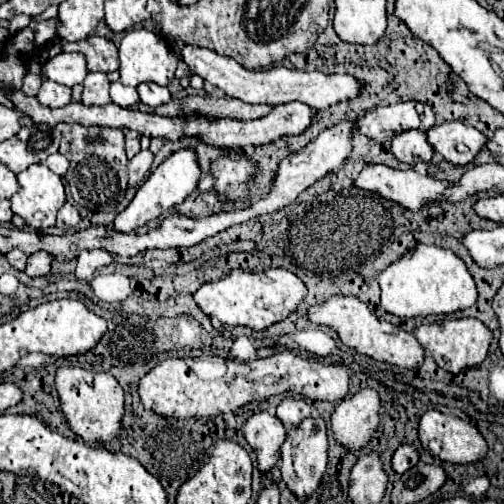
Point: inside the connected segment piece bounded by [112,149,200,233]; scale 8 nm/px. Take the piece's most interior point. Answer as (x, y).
(177, 177)

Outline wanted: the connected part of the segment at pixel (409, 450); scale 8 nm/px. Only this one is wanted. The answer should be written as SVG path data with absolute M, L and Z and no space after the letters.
M400 445L392 455L392 469L396 473L404 473L418 463L418 451L412 445Z

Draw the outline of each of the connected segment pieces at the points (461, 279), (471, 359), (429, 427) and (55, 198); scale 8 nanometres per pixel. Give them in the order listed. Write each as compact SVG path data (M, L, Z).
M418 243L412 251L406 251L396 263L386 267L378 275L380 283L380 307L402 319L428 317L428 315L450 315L472 307L476 303L478 291L472 275L460 257L450 249L438 249L434 245Z
M468 317L468 319L446 319L442 323L430 323L430 325L422 325L416 327L414 331L416 339L420 341L420 345L434 357L434 361L450 371L450 373L460 373L466 371L470 367L478 367L486 355L488 355L488 347L492 341L492 331L478 319Z
M426 411L418 425L418 437L422 447L432 439L442 441L440 461L448 463L474 463L486 457L488 445L476 427L440 411Z
M30 165L16 177L20 191L10 199L14 215L20 215L34 229L52 227L58 209L66 203L62 179L46 165Z

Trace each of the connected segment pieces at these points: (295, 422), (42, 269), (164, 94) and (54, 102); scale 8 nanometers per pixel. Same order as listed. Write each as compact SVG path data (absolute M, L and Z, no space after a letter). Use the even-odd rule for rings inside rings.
M284 399L276 409L276 417L286 427L298 427L306 417L312 417L312 407L304 399Z
M38 251L38 253L34 253L34 255L28 257L24 273L26 273L28 277L48 275L48 271L50 271L50 261L52 261L52 257L46 255L46 251Z
M142 83L138 87L138 97L140 97L140 103L158 107L158 105L164 105L170 101L170 91L168 91L168 87L162 87L156 83Z
M44 81L36 99L46 107L64 107L70 103L70 87L62 87L58 83Z

